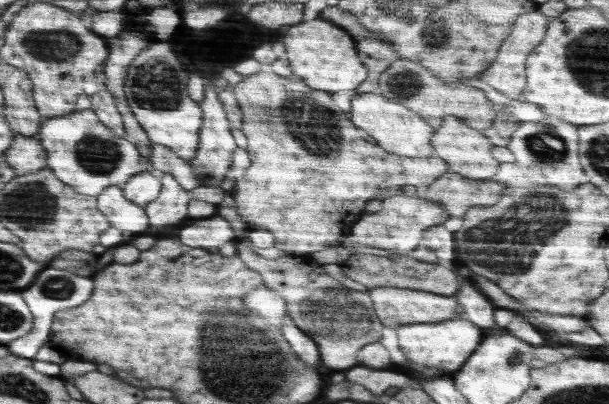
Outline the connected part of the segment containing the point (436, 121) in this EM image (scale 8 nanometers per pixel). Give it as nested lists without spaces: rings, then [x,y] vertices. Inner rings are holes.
[[[396,60],[390,66],[390,70],[386,70],[380,76],[378,92],[390,100],[404,104],[406,108],[414,110],[416,114],[424,116],[428,120],[428,124],[434,128],[438,128],[442,124],[440,118],[452,116],[452,114],[458,118],[464,118],[466,124],[480,131],[492,126],[495,118],[494,104],[486,98],[482,90],[464,86],[464,84],[456,84],[454,88],[444,86],[444,82],[434,78],[428,69],[422,68],[410,60]]]

